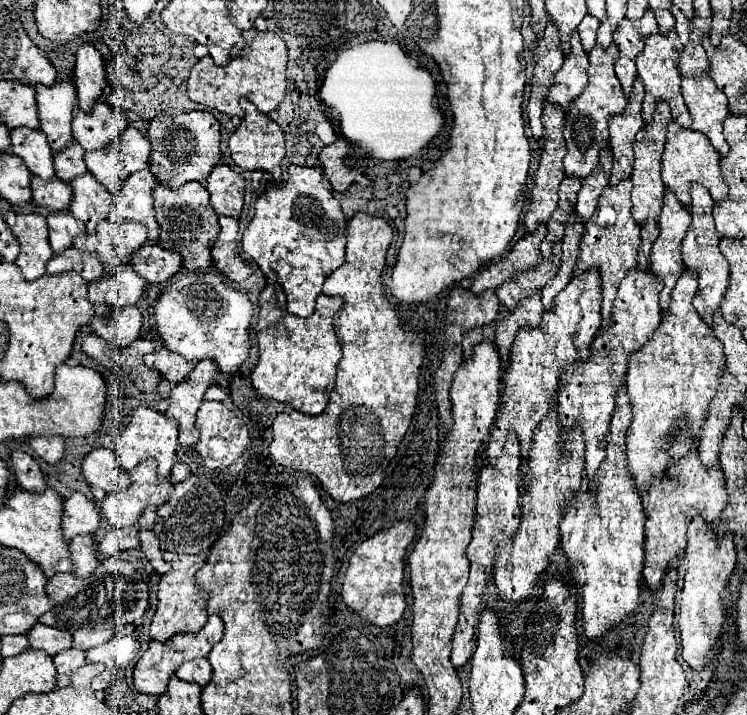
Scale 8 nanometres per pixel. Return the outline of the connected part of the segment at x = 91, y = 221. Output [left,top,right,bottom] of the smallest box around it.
[69,171,115,233]

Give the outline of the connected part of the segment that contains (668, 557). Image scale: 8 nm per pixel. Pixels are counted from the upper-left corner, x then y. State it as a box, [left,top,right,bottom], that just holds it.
[643,451,727,593]

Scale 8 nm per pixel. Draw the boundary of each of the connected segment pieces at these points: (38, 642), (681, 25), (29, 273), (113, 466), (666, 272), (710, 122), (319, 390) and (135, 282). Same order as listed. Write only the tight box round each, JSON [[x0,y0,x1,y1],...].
[[27,623,73,657],[671,5,690,45],[3,211,53,281],[81,447,129,493],[651,189,689,295],[681,75,729,157],[251,285,343,415],[89,265,145,313]]

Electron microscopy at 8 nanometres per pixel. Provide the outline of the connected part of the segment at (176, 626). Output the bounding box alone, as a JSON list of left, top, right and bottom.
[151,553,209,641]

